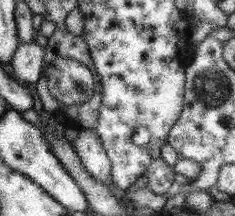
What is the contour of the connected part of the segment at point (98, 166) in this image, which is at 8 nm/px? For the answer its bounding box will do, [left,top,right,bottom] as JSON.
[73,128,110,182]

